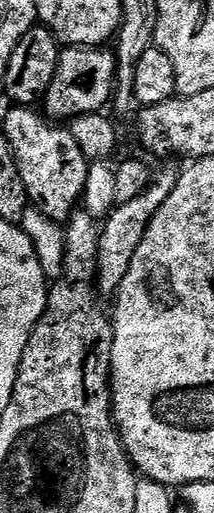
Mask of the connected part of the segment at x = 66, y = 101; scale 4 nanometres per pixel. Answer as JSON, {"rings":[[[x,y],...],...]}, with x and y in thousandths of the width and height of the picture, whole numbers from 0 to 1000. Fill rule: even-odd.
{"rings":[[[318,88],[280,101],[266,146],[248,146],[248,162],[229,162],[229,177],[192,205],[215,226],[238,232],[346,232],[421,220],[481,220],[542,172],[547,113],[514,94],[458,88]]]}

